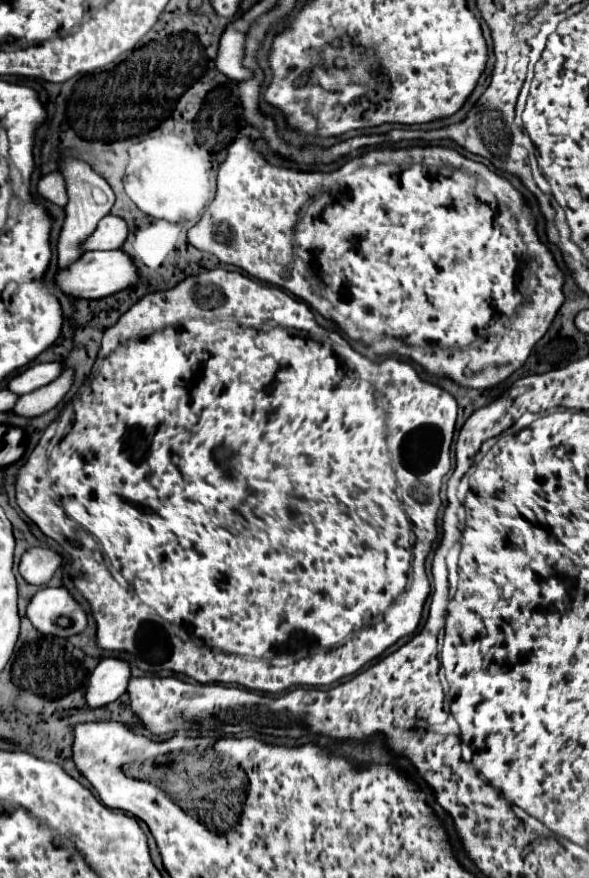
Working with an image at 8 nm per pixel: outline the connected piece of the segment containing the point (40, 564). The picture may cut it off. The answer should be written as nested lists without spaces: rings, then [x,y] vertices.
[[[29,548],[19,564],[21,576],[29,584],[47,584],[57,570],[61,570],[63,558],[51,548]]]

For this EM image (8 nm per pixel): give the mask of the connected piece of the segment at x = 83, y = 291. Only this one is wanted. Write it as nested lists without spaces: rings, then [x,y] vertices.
[[[93,250],[93,252],[85,252],[83,258],[71,264],[67,270],[59,270],[55,280],[61,286],[61,290],[69,296],[99,300],[99,298],[117,294],[129,286],[137,286],[141,278],[139,278],[139,270],[133,266],[133,258],[129,258],[125,250],[105,250],[105,252]]]

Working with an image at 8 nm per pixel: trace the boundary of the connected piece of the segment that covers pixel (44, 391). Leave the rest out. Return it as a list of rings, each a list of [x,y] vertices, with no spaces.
[[[69,368],[61,374],[61,378],[57,378],[57,382],[51,382],[39,390],[23,394],[17,406],[13,408],[13,412],[19,416],[29,416],[29,418],[49,412],[51,408],[55,408],[57,404],[65,400],[65,396],[69,394],[73,386],[73,380],[75,380],[75,368]]]

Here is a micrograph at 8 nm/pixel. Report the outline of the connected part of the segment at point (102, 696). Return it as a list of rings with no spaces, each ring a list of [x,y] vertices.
[[[103,658],[89,676],[87,704],[91,708],[107,706],[127,692],[131,680],[131,664],[121,658]]]

